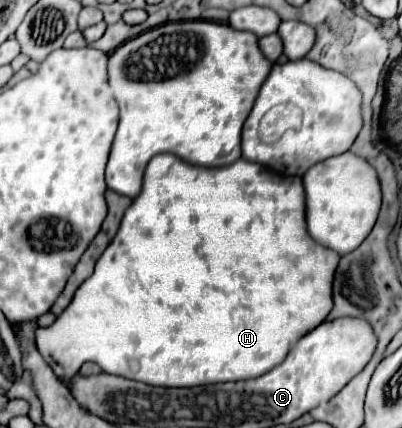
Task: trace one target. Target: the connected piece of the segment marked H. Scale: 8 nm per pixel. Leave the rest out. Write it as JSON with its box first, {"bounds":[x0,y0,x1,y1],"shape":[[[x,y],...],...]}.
{"bounds":[37,155,341,387],"shape":[[[157,155],[149,161],[145,169],[143,189],[125,211],[115,239],[109,243],[109,247],[95,265],[95,273],[77,289],[73,301],[51,327],[37,329],[37,349],[47,365],[53,369],[53,373],[62,381],[69,381],[73,375],[77,375],[79,367],[85,361],[97,363],[105,373],[129,377],[133,381],[145,381],[147,385],[157,387],[195,387],[253,379],[277,367],[289,353],[289,349],[293,349],[293,345],[305,333],[309,333],[327,319],[329,311],[333,309],[333,273],[339,265],[339,259],[341,257],[337,257],[333,249],[317,245],[317,241],[307,235],[305,189],[301,185],[301,177],[285,177],[275,173],[273,169],[243,159],[227,167],[197,167],[181,161],[175,155]]]}

